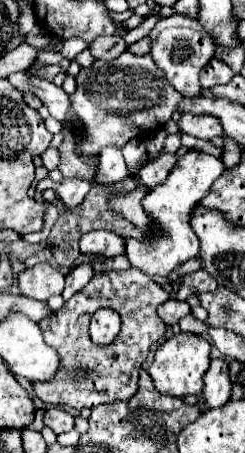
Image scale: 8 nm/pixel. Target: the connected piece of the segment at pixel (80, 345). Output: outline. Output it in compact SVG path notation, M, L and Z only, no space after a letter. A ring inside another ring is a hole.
M137 268L95 272L83 290L39 322L45 342L61 356L61 368L53 380L33 382L35 396L47 404L75 410L131 400L139 388L139 368L145 362L151 344L161 340L167 328L155 310L169 298L171 296L163 286L155 284ZM103 306L113 308L121 316L121 332L111 344L97 346L89 340L89 320L95 310Z

